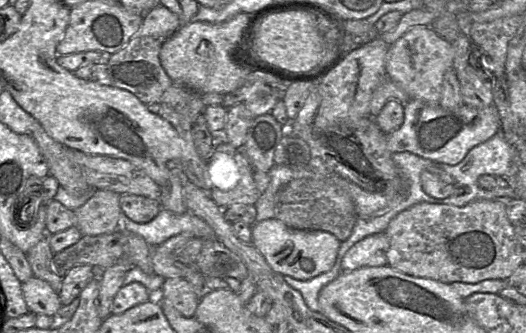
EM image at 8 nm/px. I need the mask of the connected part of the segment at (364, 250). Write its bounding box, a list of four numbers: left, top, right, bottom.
[341,232,390,272]

